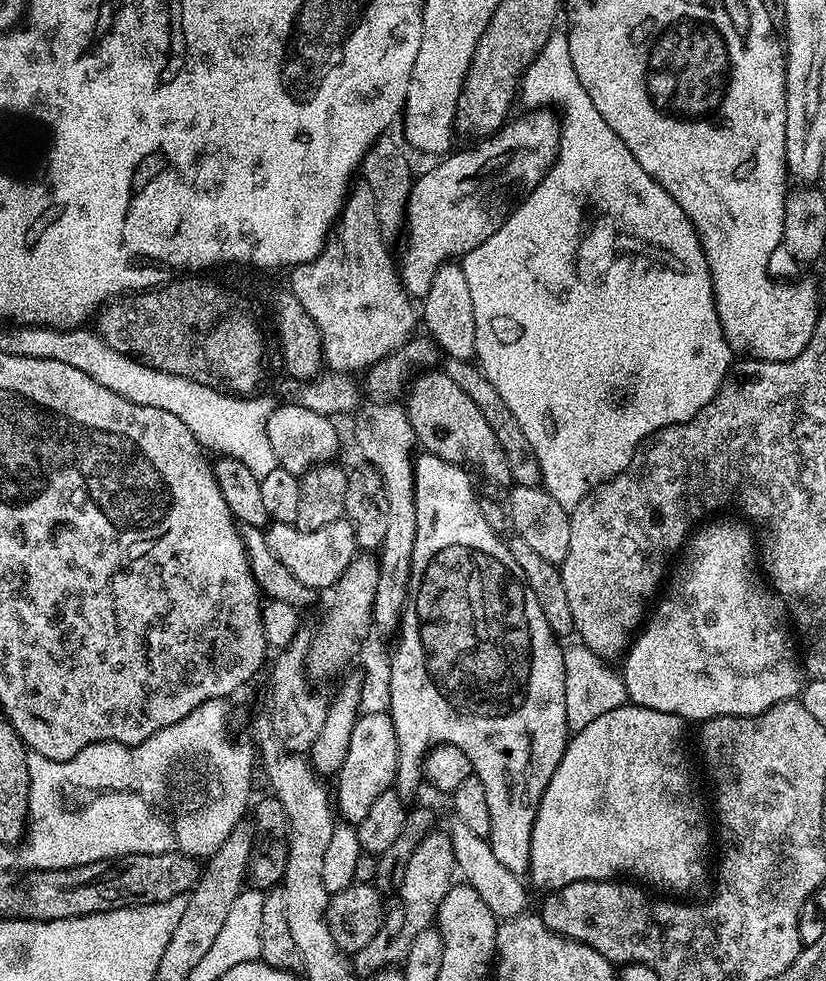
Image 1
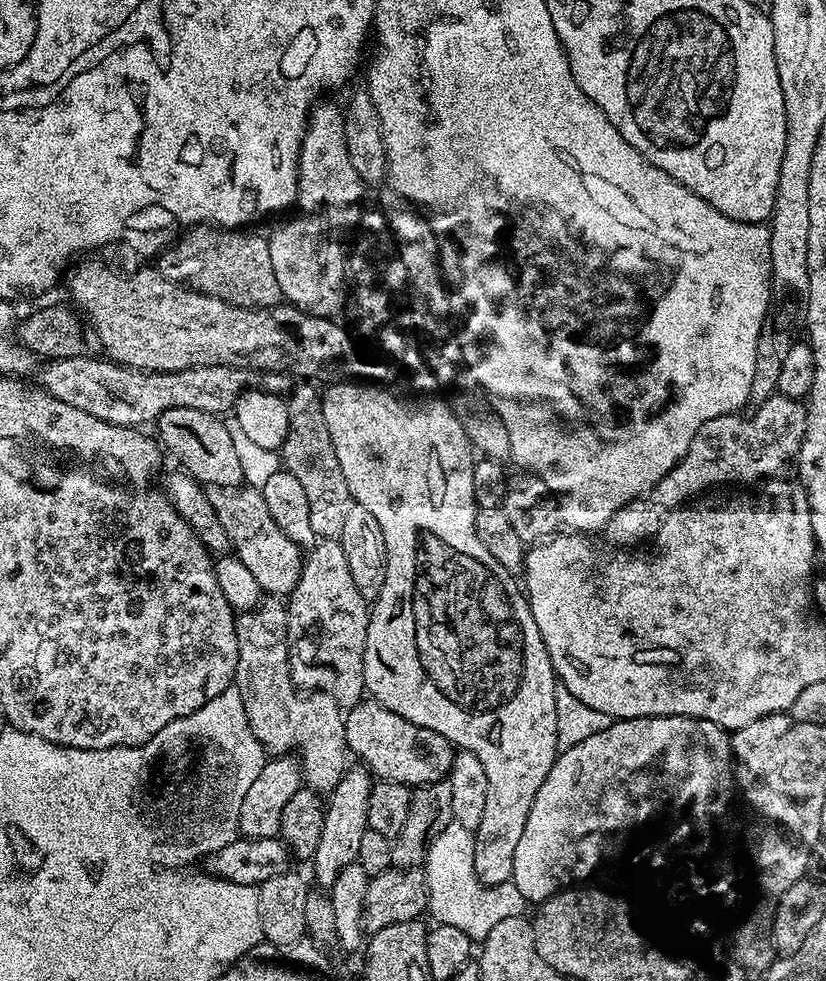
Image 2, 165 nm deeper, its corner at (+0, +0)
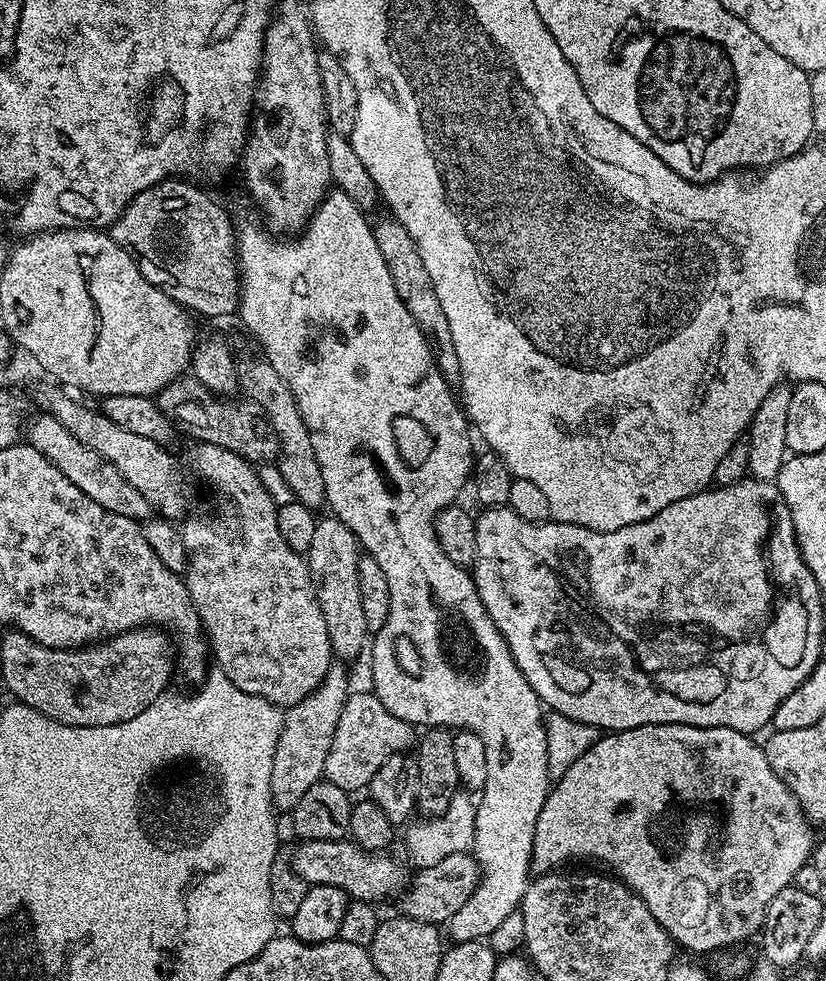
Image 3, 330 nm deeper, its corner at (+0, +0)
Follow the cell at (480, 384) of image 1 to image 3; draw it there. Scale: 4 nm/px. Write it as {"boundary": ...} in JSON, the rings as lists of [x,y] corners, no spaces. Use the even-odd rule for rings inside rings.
{"boundary":[[[384,214],[380,221],[372,224],[374,242],[378,242],[378,250],[382,254],[382,262],[386,262],[386,270],[390,270],[390,278],[394,278],[394,290],[398,290],[398,298],[402,298],[402,306],[410,310],[410,318],[418,322],[418,330],[426,338],[432,351],[438,370],[448,383],[456,386],[460,382],[460,363],[458,350],[454,350],[454,338],[450,334],[450,322],[446,322],[446,314],[442,314],[442,302],[438,302],[438,294],[434,290],[434,282],[422,263],[422,254],[418,254],[418,246],[410,234],[406,234],[406,226],[398,222],[395,216]]]}

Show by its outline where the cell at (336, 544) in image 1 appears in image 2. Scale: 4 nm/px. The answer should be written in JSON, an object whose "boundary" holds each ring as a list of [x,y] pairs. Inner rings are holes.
{"boundary":[[[247,486],[208,488],[206,493],[210,506],[213,507],[213,512],[226,534],[231,551],[235,558],[242,562],[242,566],[246,566],[246,570],[250,570],[250,574],[254,574],[261,593],[272,598],[287,597],[296,589],[296,583],[300,577],[300,568],[304,565],[304,556],[300,545],[290,542],[286,538],[286,534],[282,534],[282,530],[278,530],[278,522],[274,522],[274,518],[270,518],[270,510],[266,506],[263,495],[257,489]]]}

